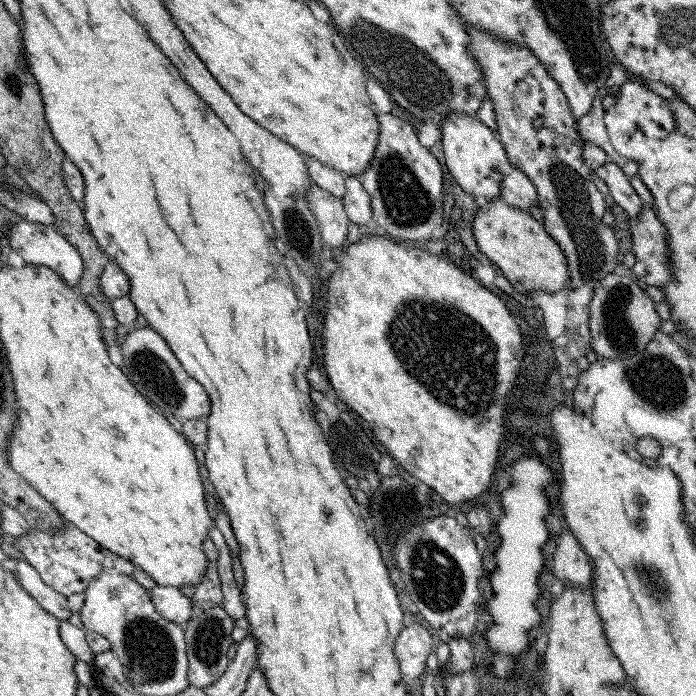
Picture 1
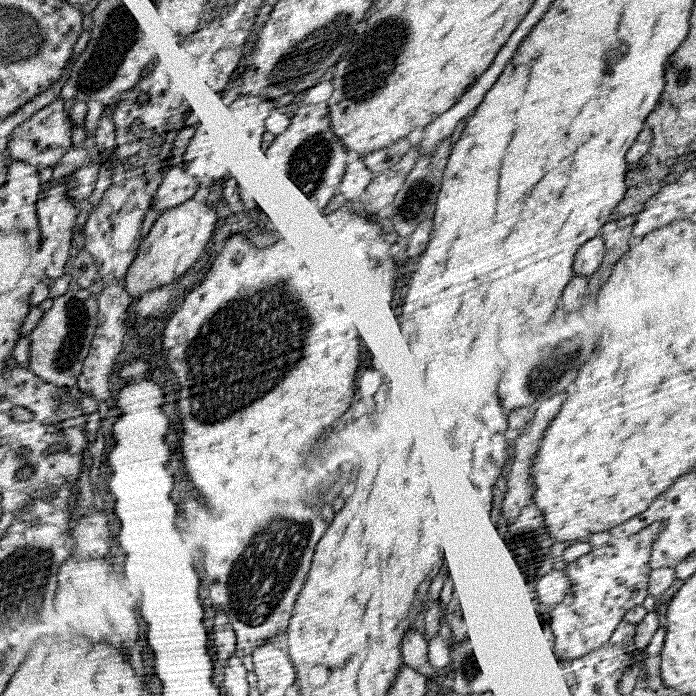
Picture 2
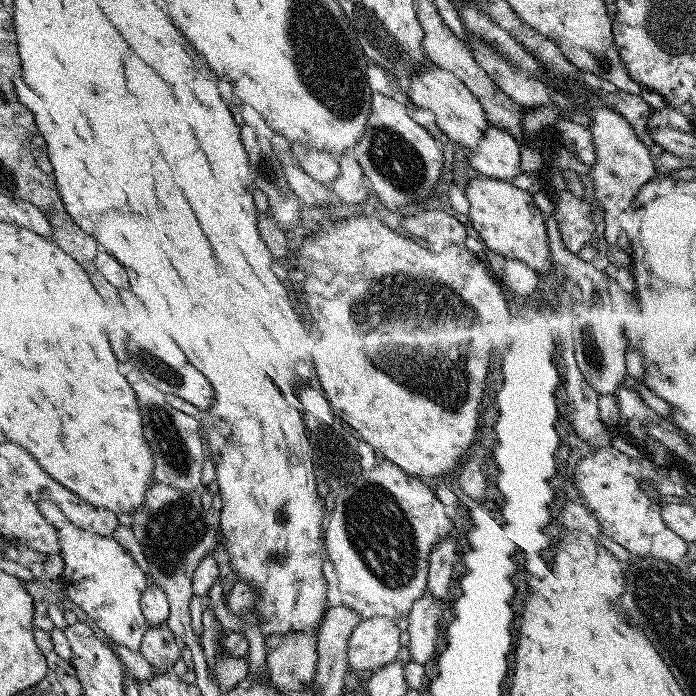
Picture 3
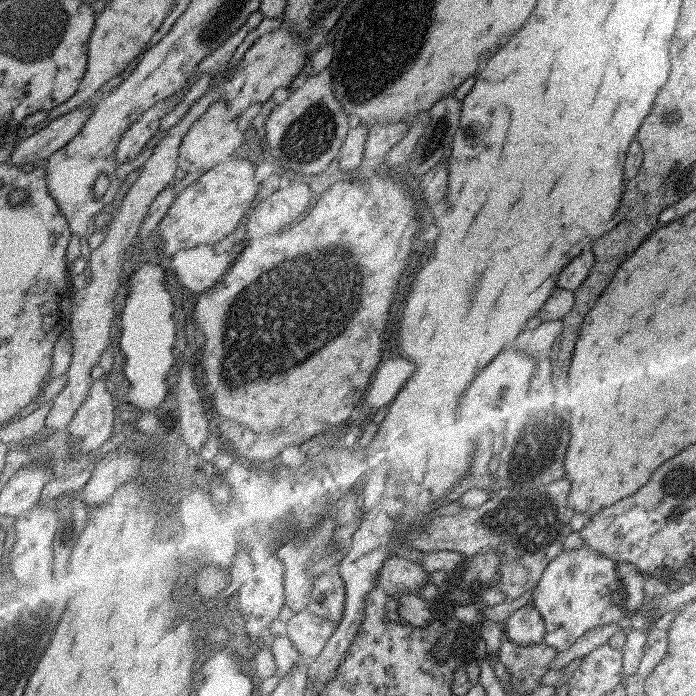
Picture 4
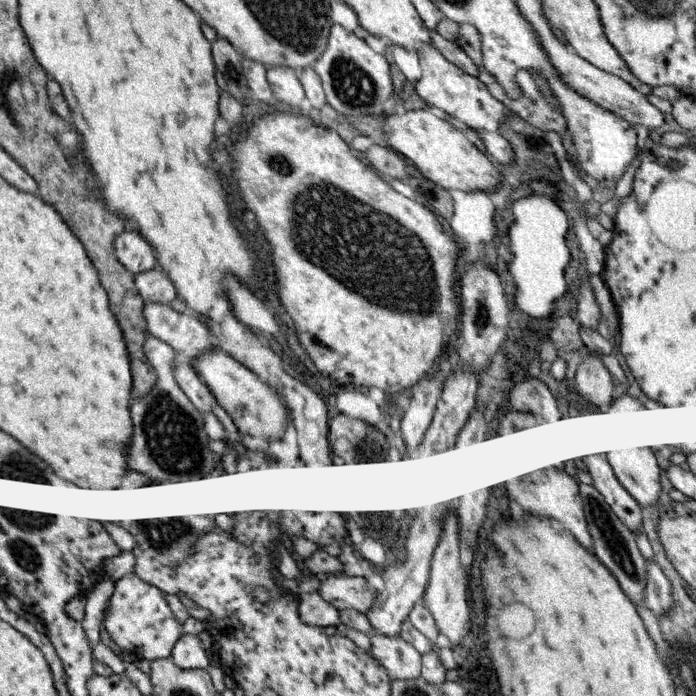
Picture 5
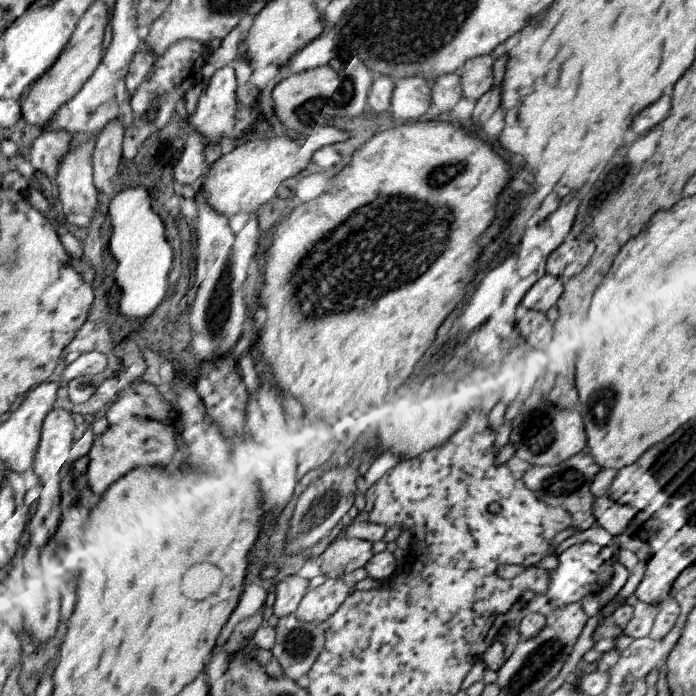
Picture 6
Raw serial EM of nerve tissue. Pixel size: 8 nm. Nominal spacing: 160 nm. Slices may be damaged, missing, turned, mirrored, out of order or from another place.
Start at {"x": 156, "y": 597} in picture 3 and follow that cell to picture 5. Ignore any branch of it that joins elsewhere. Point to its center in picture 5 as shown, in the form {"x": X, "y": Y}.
{"x": 187, "y": 651}

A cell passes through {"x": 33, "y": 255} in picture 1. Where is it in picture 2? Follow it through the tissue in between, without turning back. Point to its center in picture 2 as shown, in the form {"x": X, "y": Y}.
{"x": 675, "y": 201}

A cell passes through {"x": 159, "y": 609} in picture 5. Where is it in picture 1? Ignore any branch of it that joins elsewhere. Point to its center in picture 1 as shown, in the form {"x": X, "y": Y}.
{"x": 152, "y": 650}

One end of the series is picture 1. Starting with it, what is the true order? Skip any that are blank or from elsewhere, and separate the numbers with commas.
1, 2, 3, 4, 5, 6

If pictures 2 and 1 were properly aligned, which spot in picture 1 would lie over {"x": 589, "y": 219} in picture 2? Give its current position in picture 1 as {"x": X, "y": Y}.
{"x": 113, "y": 244}

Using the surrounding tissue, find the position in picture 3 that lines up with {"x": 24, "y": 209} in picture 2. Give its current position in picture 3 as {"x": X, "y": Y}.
{"x": 666, "y": 187}

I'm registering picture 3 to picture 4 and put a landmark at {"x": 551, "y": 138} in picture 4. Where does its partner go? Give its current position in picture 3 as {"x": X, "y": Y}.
{"x": 146, "y": 148}

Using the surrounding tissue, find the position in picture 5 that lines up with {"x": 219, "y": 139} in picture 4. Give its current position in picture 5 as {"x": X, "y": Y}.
{"x": 449, "y": 103}

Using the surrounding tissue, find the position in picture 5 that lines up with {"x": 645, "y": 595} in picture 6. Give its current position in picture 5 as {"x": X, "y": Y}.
{"x": 82, "y": 650}

